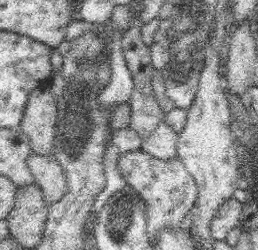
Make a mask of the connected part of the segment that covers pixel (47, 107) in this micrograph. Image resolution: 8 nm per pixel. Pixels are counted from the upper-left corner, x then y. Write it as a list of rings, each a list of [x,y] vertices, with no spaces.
[[[36,87],[34,91],[30,91],[24,107],[20,131],[24,131],[24,135],[28,137],[32,153],[52,155],[56,123],[58,123],[58,105],[50,89]]]

